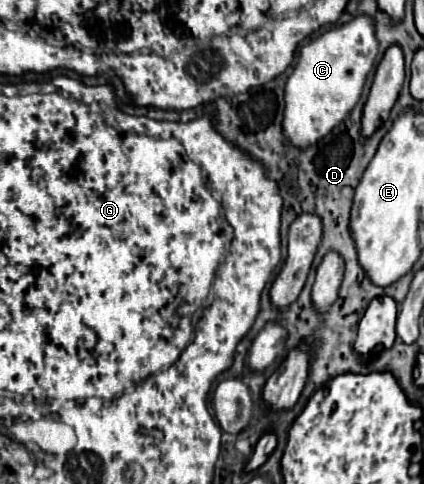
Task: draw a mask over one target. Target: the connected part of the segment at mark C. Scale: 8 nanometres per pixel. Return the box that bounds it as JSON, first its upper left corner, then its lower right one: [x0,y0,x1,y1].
[282,17,378,149]

